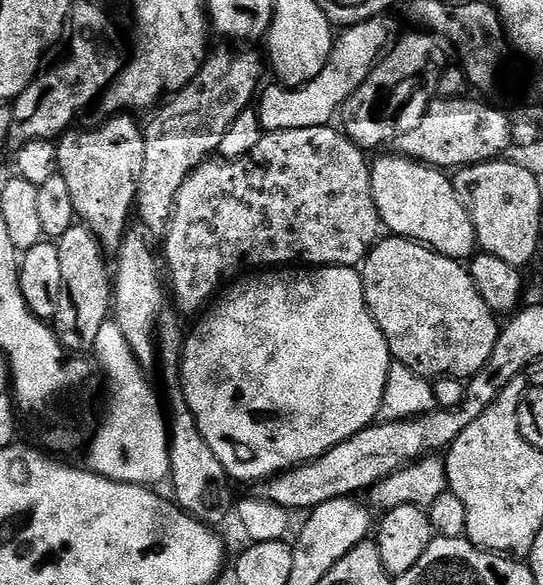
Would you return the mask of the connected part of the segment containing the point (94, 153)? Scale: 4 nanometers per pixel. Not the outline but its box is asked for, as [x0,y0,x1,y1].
[55,114,145,254]

